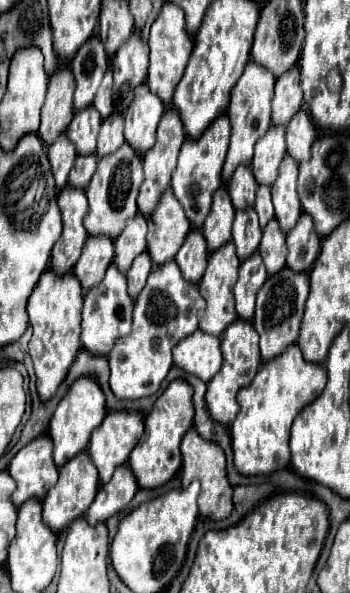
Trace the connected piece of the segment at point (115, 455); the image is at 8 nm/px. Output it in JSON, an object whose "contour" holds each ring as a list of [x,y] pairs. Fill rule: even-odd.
{"contour":[[[109,412],[103,424],[91,434],[87,452],[99,470],[105,484],[111,480],[117,466],[129,460],[131,450],[143,436],[143,414],[139,412]]]}

